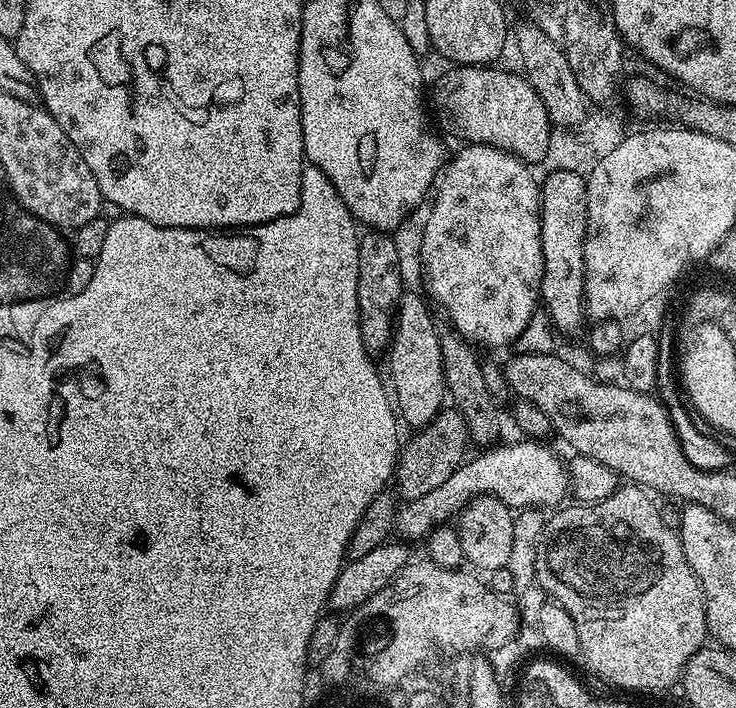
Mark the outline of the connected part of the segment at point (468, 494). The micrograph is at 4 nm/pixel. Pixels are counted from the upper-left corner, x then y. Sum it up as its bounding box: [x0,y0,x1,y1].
[400,438,570,532]

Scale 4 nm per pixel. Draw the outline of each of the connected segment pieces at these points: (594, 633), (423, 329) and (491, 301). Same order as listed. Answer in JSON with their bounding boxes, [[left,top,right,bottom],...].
[[535,486,710,692],[386,290,446,430],[420,143,544,349]]

